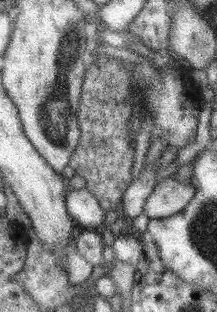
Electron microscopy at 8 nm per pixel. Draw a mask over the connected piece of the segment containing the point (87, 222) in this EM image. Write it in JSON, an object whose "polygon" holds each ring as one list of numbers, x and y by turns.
{"polygon":[[66,182,65,204,74,223,81,225,83,228,98,231,102,229,104,211,99,206,97,199,85,187,68,189,68,183]]}

